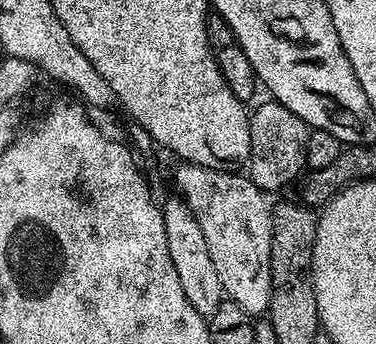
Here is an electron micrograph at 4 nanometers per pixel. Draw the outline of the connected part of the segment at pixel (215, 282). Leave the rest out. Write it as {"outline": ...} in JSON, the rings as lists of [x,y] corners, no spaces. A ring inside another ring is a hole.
{"outline":[[[172,194],[168,201],[163,201],[164,229],[166,230],[166,246],[170,250],[170,262],[174,262],[174,271],[178,274],[178,282],[182,282],[182,290],[186,293],[186,302],[198,310],[205,318],[212,316],[214,310],[226,298],[222,290],[222,281],[214,271],[214,261],[210,259],[210,250],[206,246],[206,238],[202,234],[202,226],[194,218],[185,200]]]}

